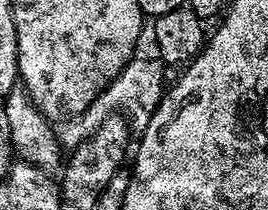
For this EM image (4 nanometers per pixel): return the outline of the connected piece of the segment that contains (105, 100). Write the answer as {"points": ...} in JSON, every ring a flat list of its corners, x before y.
{"points":[[132,58,120,70,119,75,110,81,107,87,96,96,95,101,87,109,78,113,74,118,68,119,64,123,68,124,63,129,61,127,58,129,58,140,64,149,73,150,84,138,89,134,93,134,93,130,97,130,97,126,101,126,101,122,105,122,105,118,116,114,126,116,136,133,143,133,145,126,149,126,149,118,153,118,153,114,158,110,160,102,163,101,165,91,163,71,165,71,165,68,158,59,139,59]]}

